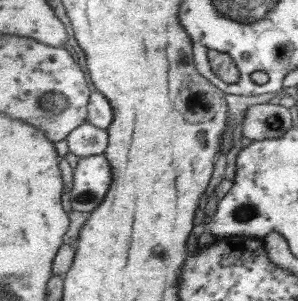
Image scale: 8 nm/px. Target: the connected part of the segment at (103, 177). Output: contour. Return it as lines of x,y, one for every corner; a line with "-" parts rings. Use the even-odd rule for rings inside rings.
105,153
81,158
69,192
73,209
95,211
108,195
113,180
113,169

